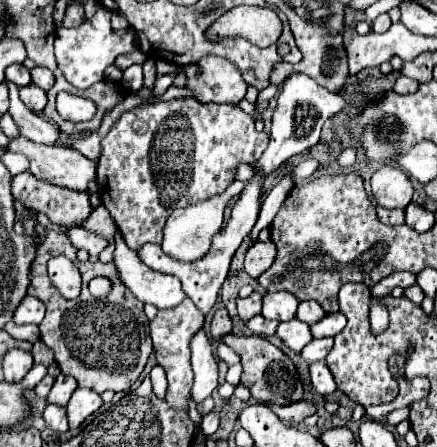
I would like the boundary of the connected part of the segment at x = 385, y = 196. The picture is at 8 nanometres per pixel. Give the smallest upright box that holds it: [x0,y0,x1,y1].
[372,166,412,208]

